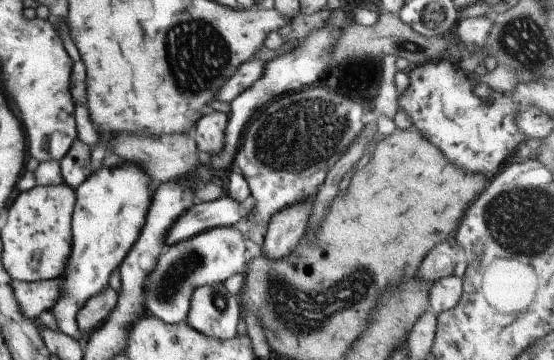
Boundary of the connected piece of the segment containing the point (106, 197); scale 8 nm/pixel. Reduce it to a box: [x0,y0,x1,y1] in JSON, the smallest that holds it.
[50,165,149,341]

